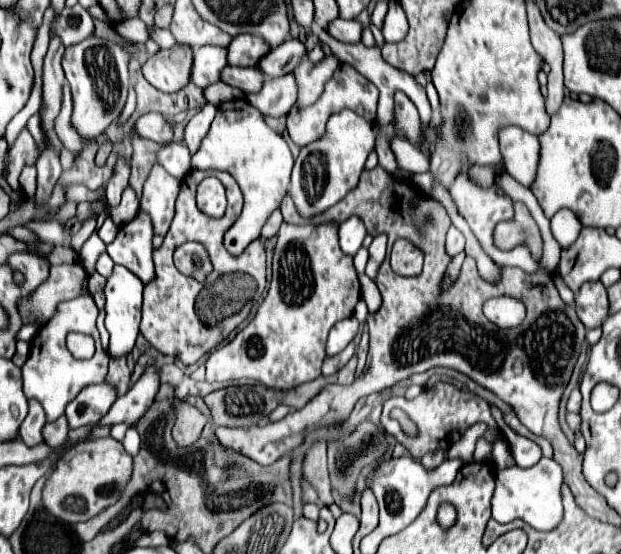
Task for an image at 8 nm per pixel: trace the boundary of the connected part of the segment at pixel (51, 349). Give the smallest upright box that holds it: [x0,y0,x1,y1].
[23,296,109,422]

